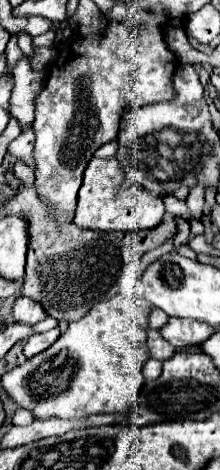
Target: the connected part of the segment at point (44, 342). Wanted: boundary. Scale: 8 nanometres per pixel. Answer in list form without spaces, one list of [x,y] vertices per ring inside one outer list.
[[[58,328],[48,330],[48,332],[42,332],[42,334],[32,334],[28,338],[28,342],[24,344],[24,356],[26,358],[32,358],[32,356],[44,352],[46,348],[50,348],[56,342],[58,336],[60,336],[60,330]]]

